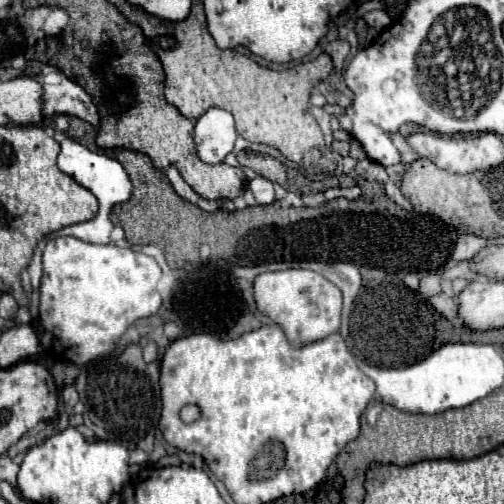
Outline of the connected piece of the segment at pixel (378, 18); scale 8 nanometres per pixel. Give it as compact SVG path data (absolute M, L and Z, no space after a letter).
M372 10L372 12L366 12L366 14L364 14L364 20L366 20L368 26L374 26L374 28L378 28L378 30L390 26L390 18L388 18L388 14L386 14L384 10Z

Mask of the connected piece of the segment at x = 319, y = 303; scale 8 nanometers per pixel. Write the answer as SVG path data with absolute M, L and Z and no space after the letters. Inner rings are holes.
M314 270L264 272L254 278L256 308L276 322L294 348L318 342L340 330L342 294L338 286Z

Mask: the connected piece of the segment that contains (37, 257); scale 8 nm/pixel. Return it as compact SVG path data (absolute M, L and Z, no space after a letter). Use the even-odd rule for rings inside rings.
M44 242L38 244L36 254L34 254L34 258L32 258L30 266L28 266L28 272L30 272L30 276L32 276L34 292L38 292L38 288L40 288L40 278L42 278L42 248L44 248Z

